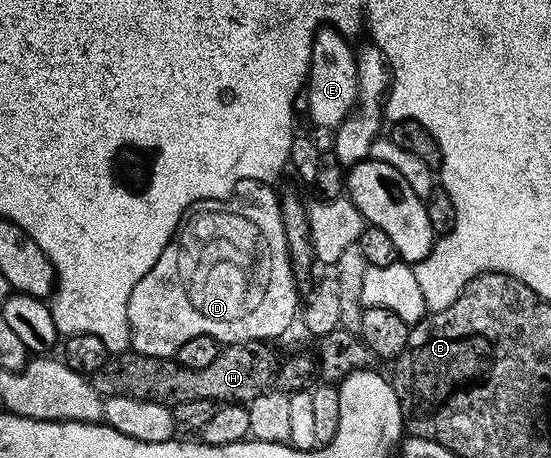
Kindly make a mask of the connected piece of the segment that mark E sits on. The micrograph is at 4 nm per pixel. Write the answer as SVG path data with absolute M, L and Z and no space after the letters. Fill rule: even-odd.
M320 27L312 41L310 73L306 76L304 103L310 106L310 119L318 127L338 128L358 106L357 57L351 40L334 27Z

